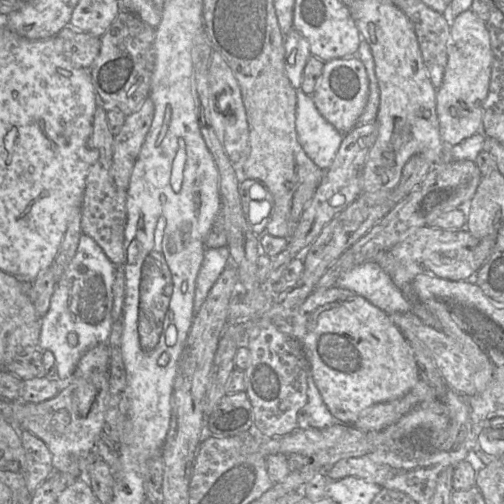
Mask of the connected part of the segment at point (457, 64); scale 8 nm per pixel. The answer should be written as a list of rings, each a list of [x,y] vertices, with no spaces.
[[[471,10],[451,21],[448,62],[443,83],[436,92],[439,131],[446,146],[454,146],[482,132],[483,103],[487,98],[492,71],[492,49],[486,26]]]

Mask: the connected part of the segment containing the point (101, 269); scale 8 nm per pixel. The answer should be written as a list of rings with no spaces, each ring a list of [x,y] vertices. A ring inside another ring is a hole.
[[[82,234],[76,254],[62,277],[57,281],[48,311],[41,319],[38,348],[49,350],[53,353],[57,365],[57,375],[60,380],[67,380],[72,377],[80,358],[88,350],[108,341],[113,324],[111,311],[114,301],[113,284],[115,273],[116,266],[109,260],[102,248],[91,237]],[[71,332],[77,335],[76,345],[71,345],[67,341],[67,335]]]

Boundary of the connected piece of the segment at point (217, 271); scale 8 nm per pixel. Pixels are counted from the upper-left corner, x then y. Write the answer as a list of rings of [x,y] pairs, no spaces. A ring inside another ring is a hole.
[[[228,246],[205,249],[204,258],[199,270],[194,294],[194,312],[199,311],[207,295],[224,269],[230,262]]]

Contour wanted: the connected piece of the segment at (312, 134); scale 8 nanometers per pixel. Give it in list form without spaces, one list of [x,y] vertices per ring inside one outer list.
[[[297,90],[296,134],[306,155],[327,171],[342,144],[344,135],[319,113],[311,95]]]

